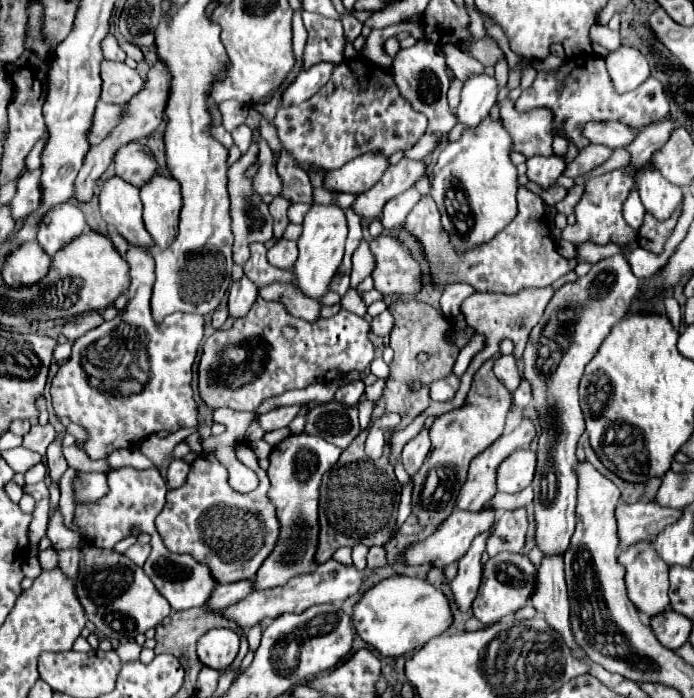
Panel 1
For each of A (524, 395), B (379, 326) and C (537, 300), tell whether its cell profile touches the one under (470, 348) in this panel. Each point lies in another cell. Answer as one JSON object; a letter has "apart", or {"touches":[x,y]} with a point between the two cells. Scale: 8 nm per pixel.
{"A":"apart","B":"apart","C":{"touches":[477,353]}}

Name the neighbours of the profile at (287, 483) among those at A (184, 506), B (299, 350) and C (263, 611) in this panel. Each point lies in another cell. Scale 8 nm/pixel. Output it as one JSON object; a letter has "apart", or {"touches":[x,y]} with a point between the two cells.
{"A":{"touches":[278,521]},"B":"apart","C":{"touches":[287,581]}}

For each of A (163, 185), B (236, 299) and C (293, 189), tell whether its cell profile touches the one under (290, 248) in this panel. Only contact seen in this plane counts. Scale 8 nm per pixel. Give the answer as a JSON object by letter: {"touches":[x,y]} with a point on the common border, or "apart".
{"A":"apart","B":"apart","C":"apart"}

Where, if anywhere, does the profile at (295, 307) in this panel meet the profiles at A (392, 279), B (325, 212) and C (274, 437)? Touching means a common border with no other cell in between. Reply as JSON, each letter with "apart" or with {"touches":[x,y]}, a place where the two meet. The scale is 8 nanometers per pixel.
{"A":"apart","B":{"touches":[304,294]},"C":"apart"}

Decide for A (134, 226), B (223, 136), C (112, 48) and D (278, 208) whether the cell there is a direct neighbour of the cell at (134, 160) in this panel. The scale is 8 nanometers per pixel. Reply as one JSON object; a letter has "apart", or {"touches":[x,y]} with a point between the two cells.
{"A":{"touches":[125,180]},"B":"apart","C":"apart","D":"apart"}

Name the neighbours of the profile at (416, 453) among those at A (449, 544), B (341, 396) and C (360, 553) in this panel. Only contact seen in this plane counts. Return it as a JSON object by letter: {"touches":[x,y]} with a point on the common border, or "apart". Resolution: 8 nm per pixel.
{"A":"apart","B":"apart","C":"apart"}

